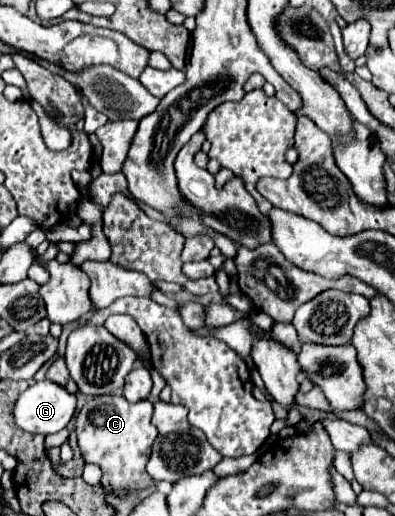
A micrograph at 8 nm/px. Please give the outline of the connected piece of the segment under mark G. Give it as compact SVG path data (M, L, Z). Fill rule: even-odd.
M38 381L30 385L16 401L16 425L30 433L58 433L68 425L76 411L76 395L58 387L54 381Z

